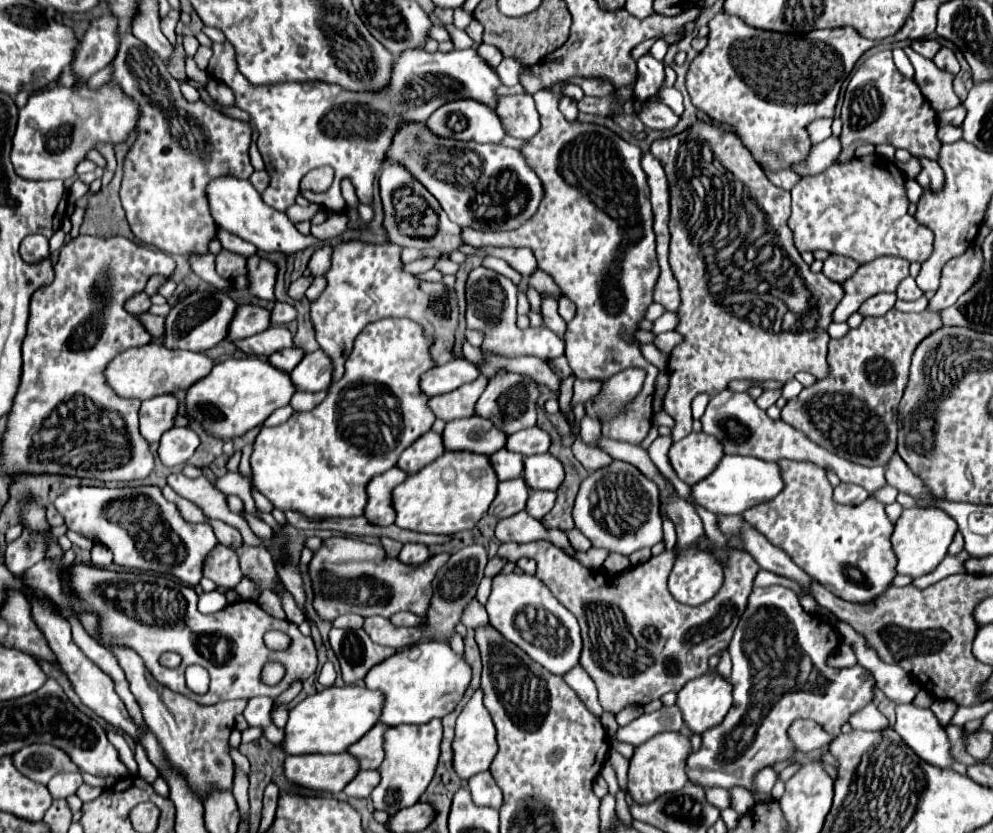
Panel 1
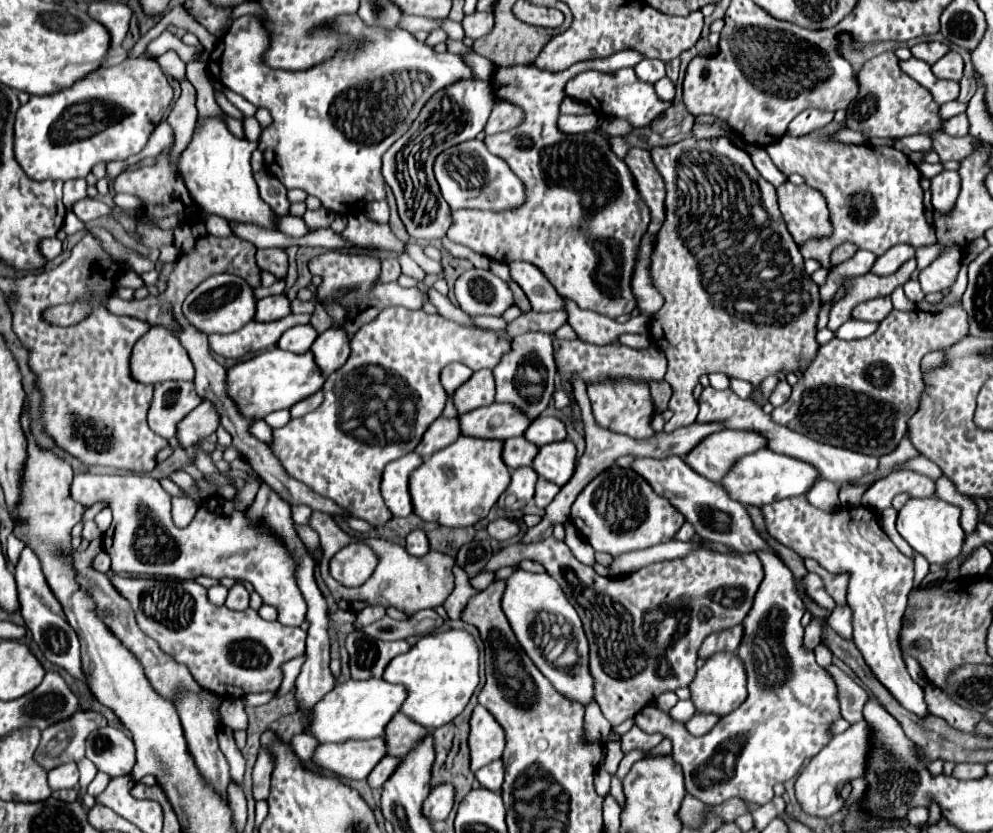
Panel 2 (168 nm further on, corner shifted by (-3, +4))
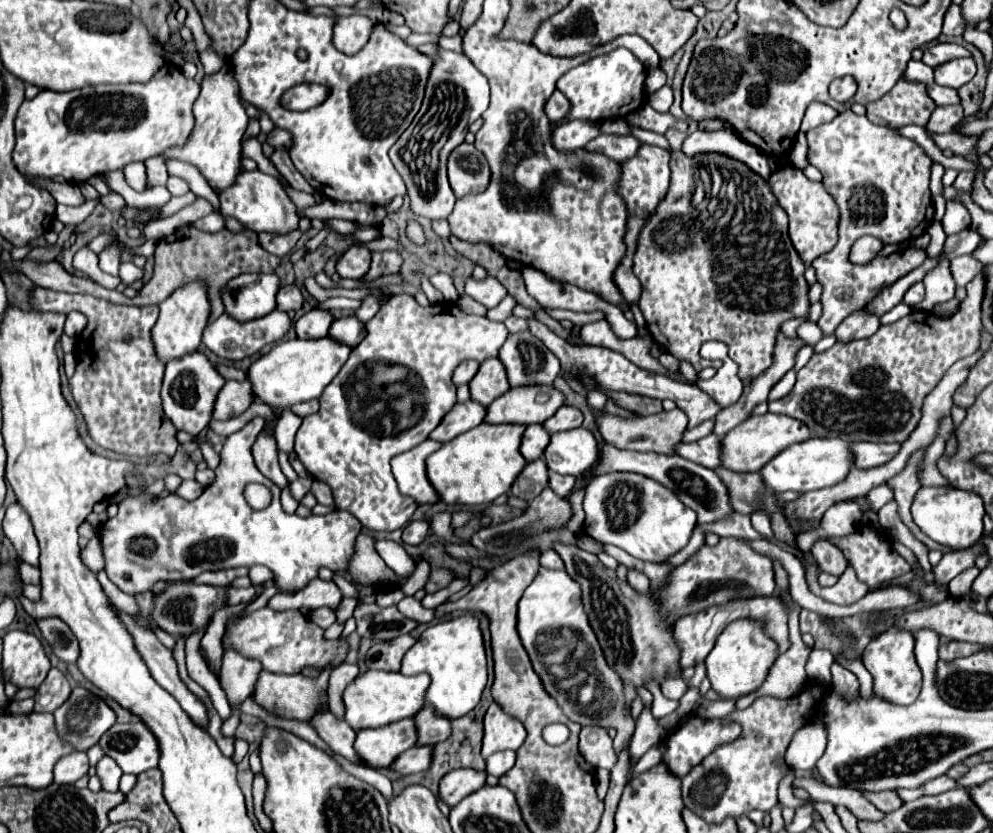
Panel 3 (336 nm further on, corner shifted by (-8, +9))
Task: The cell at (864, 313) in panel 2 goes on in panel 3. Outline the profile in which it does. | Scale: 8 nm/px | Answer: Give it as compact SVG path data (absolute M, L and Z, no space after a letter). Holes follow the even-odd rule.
M857 310L851 316L847 316L847 320L839 324L839 328L835 328L833 336L837 342L851 342L851 340L869 338L877 328L879 328L877 316L867 316L867 312Z

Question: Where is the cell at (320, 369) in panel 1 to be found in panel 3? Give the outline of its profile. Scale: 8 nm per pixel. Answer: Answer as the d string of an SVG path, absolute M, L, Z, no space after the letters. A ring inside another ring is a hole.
M355 314L347 316L347 318L339 318L333 322L329 336L347 346L357 346L365 336L365 324Z

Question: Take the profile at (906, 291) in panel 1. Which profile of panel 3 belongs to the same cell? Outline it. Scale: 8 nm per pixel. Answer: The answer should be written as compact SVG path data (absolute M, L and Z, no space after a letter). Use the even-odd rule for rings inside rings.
M919 282L919 284L915 284L915 286L911 286L911 288L907 290L907 294L905 294L903 302L905 302L907 306L915 308L915 306L923 300L923 296L925 296L925 288L923 288L923 284Z

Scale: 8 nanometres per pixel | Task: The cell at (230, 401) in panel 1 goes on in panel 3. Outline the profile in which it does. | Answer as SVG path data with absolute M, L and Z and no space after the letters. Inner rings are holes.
M329 336L317 340L287 340L271 348L269 354L255 360L249 368L249 380L255 394L271 408L291 408L297 402L307 402L319 398L325 386L339 374L343 364L351 354L351 346L337 342Z

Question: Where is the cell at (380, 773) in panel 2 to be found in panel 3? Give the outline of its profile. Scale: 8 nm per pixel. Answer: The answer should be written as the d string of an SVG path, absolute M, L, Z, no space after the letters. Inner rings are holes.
M413 746L407 752L403 752L391 768L395 768L401 774L415 774L415 772L423 772L431 766L431 758L433 758L433 746Z

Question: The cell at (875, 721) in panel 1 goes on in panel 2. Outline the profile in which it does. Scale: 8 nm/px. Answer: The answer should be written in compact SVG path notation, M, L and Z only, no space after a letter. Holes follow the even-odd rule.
M832 665L828 667L828 671L832 673L836 685L838 685L838 697L840 697L840 709L842 709L842 717L850 723L858 723L864 719L862 709L868 701L868 691L858 685L854 679L850 679L840 667Z

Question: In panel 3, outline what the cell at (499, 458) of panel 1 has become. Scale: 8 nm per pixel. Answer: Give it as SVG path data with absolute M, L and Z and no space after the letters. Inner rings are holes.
M531 424L531 426L527 426L525 436L523 436L523 444L521 444L523 456L529 462L541 458L543 452L545 452L545 448L549 446L549 440L551 440L551 434L543 428L543 424Z

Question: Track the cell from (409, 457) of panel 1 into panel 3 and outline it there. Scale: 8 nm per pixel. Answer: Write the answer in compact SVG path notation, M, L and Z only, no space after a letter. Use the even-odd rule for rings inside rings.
M467 400L463 404L455 404L447 412L447 416L439 424L439 428L435 432L431 432L431 438L439 440L439 442L449 442L455 436L459 436L461 432L467 432L467 430L475 428L477 424L481 424L485 414L487 414L485 406L477 404L475 400Z

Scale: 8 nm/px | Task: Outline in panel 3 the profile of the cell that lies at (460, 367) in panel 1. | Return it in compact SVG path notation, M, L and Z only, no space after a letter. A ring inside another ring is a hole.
M467 360L467 362L463 362L463 364L457 366L457 370L455 370L455 374L453 374L453 382L455 382L457 386L469 384L471 378L477 374L477 370L479 370L479 362L477 362L477 360Z

